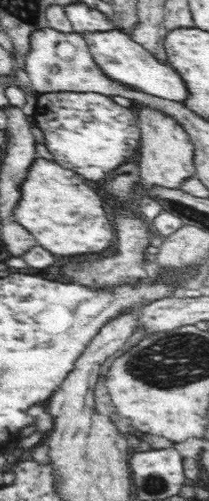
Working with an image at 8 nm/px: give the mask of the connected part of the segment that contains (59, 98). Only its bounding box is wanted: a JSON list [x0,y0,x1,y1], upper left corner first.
[32,91,140,186]

